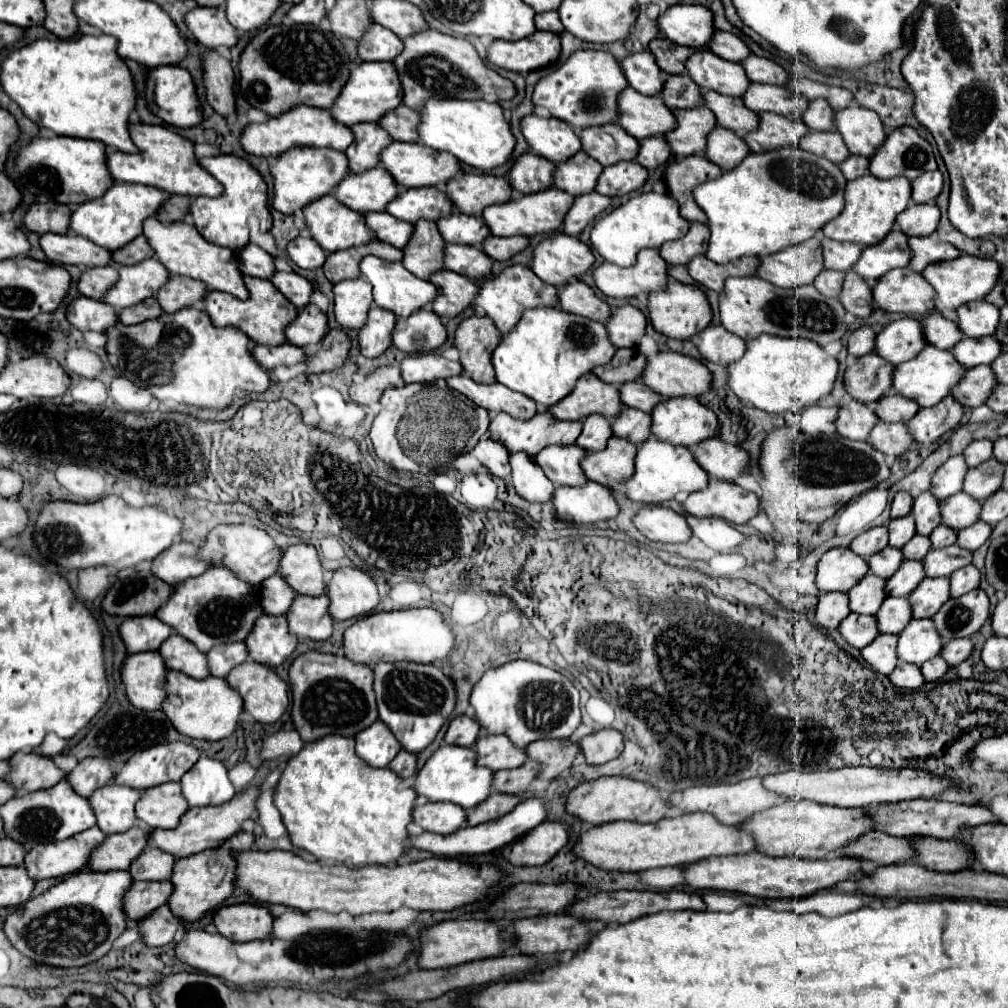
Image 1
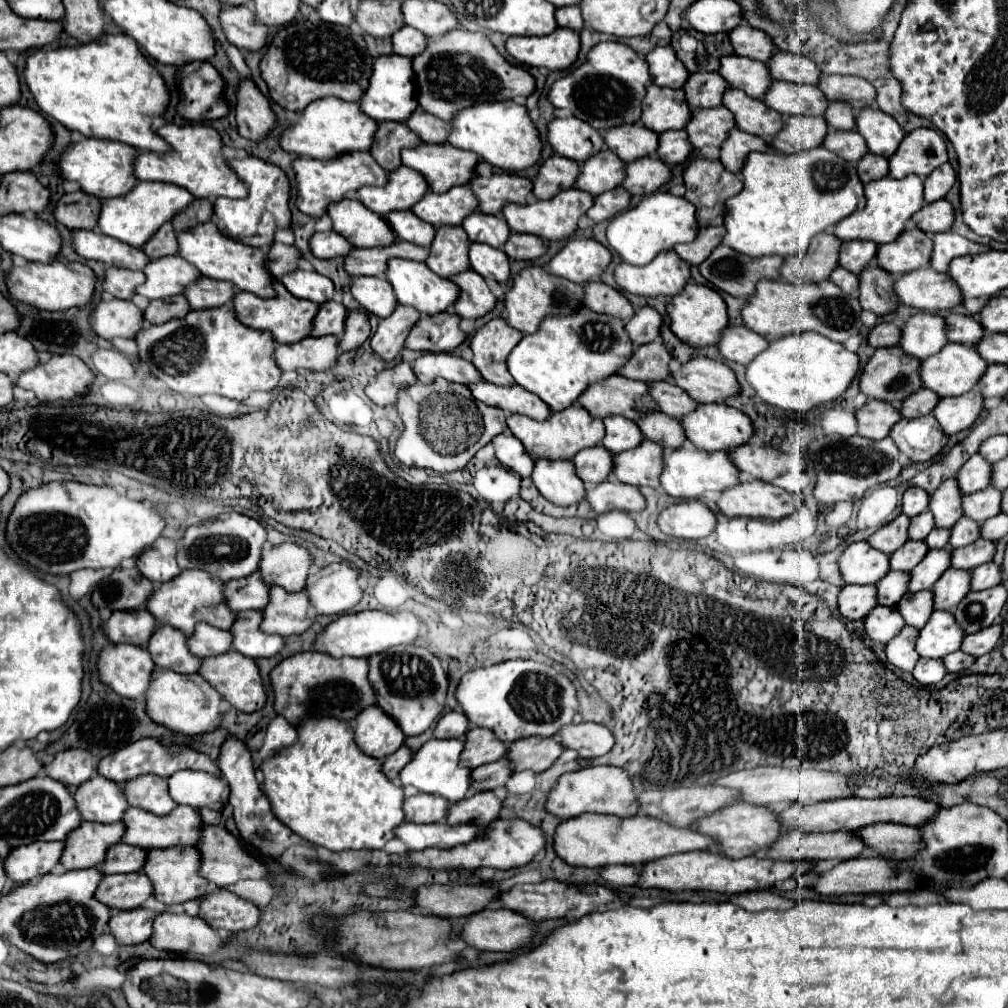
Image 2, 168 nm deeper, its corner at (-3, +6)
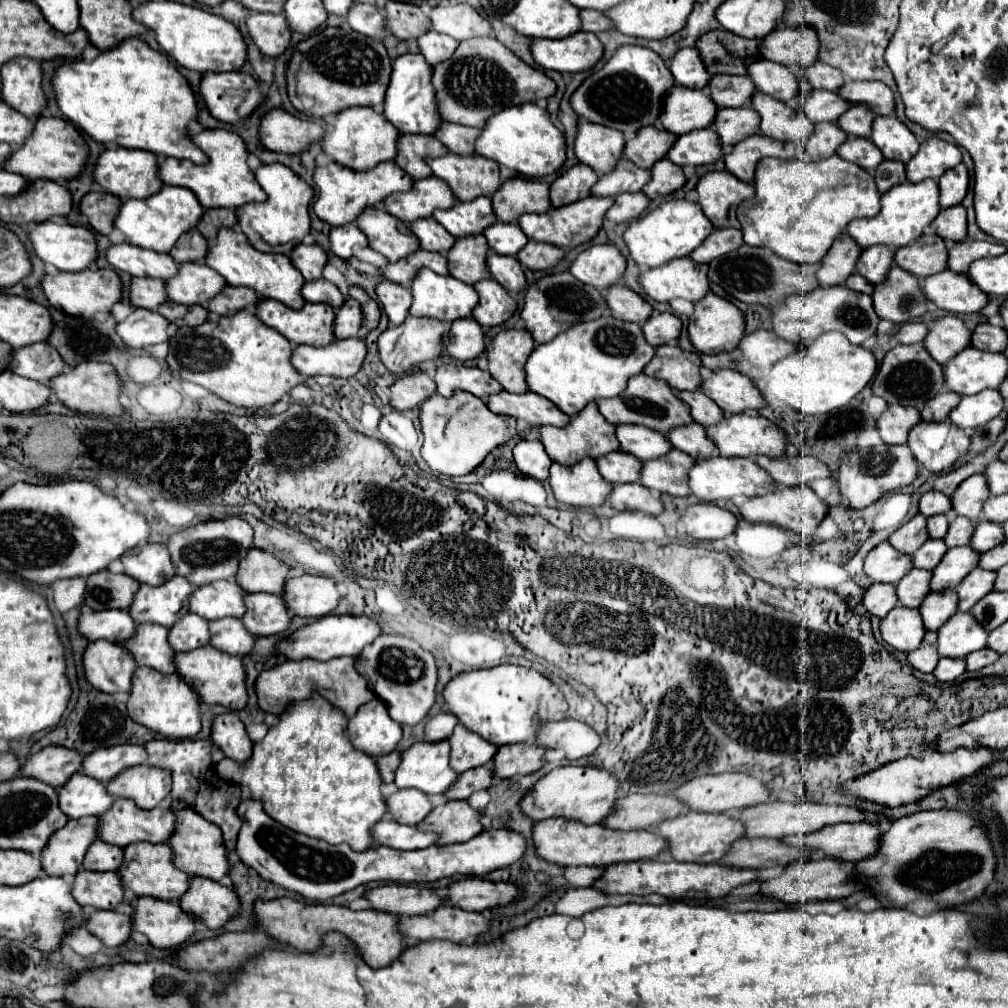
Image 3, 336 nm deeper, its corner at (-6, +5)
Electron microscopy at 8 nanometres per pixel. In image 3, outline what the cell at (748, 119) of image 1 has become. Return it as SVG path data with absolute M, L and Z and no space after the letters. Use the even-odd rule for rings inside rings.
M754 93L750 99L752 109L760 115L760 133L778 141L804 141L812 133L814 125L804 115L796 115L792 107L780 103L764 93Z

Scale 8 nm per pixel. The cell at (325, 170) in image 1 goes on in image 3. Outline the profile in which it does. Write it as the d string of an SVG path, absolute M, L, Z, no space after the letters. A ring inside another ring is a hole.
M392 161L378 163L374 169L366 169L366 171L352 171L348 167L342 167L340 163L330 163L330 171L328 167L316 167L314 185L318 189L318 195L314 201L314 213L324 223L338 227L344 223L352 223L364 207L380 203L386 195L410 189L412 177L404 175L404 171L400 171Z

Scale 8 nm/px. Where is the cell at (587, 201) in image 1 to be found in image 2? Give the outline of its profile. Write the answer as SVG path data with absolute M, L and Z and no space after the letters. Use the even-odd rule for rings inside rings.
M615 188L615 190L609 190L601 196L595 198L595 204L593 208L589 208L587 216L593 220L593 222L603 222L603 220L609 220L617 214L621 214L623 210L627 210L631 202L631 194L625 190L625 188Z

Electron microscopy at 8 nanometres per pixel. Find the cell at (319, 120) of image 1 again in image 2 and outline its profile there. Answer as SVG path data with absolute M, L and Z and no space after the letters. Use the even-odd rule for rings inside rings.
M321 98L311 102L301 112L301 120L281 134L281 146L299 156L325 160L357 150L369 150L369 146L373 146L373 130L377 130L377 122L373 122L373 118L365 118L365 114L357 110L355 102L349 104L341 98Z

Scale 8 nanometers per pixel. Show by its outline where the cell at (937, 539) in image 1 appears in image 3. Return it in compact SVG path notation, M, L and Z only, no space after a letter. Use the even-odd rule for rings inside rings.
M978 521L970 537L970 547L974 551L988 551L1002 541L1004 541L1004 533L1000 525L990 523L990 521Z

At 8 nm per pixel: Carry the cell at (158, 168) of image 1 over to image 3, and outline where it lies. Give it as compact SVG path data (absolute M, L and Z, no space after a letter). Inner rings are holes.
M204 129L202 133L196 133L190 139L208 155L208 163L196 165L192 161L178 161L178 159L168 157L158 167L158 177L162 183L180 185L194 191L200 205L206 209L210 207L236 209L236 207L242 207L244 203L266 199L262 187L254 179L254 173L246 165L248 151L246 151L244 141L236 133L226 131L226 129Z

